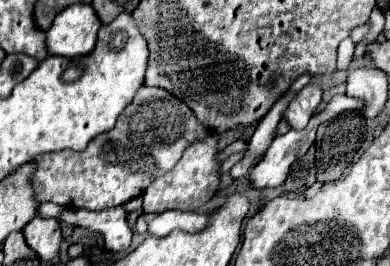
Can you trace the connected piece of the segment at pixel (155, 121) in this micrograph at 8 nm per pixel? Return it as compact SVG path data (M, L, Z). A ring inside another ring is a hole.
M141 86L133 102L119 116L115 128L99 134L83 152L61 150L33 158L37 164L31 178L33 196L37 202L55 202L93 212L123 206L141 196L155 178L169 172L191 142L207 134L209 130L197 122L185 102L163 88Z

